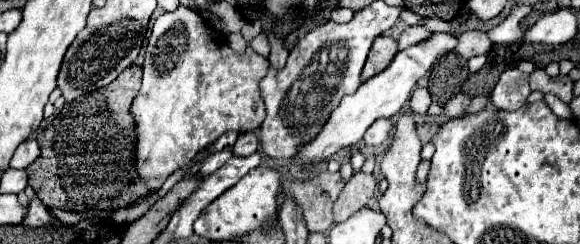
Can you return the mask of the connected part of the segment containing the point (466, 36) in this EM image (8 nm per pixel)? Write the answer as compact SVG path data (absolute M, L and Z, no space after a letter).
M464 32L458 36L456 52L468 60L478 54L488 54L490 48L492 48L492 42L486 36L486 32Z

